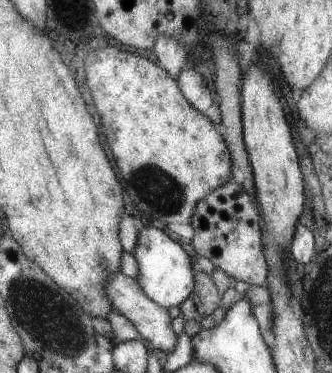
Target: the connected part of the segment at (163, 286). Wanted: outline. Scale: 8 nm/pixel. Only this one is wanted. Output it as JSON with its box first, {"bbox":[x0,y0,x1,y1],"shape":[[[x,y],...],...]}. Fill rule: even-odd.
{"bbox":[131,226,195,309],"shape":[[[144,226],[138,233],[131,254],[137,263],[136,279],[143,294],[154,303],[168,309],[179,306],[195,289],[192,285],[192,271],[190,271],[190,259],[184,253],[184,249],[178,245],[178,241],[172,241],[162,230],[152,226]]]}

